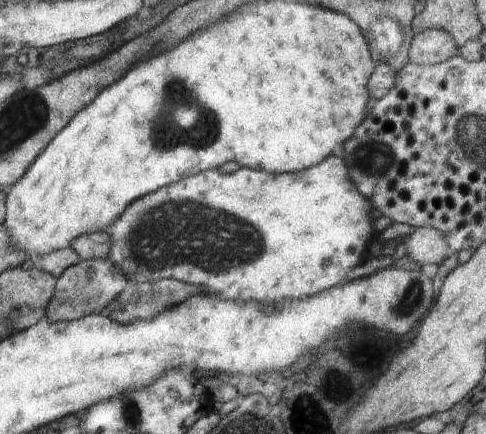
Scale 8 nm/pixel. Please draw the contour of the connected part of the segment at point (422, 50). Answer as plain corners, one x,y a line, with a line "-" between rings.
426,29
411,40
409,62
417,65
435,65
459,54
454,37
442,29

